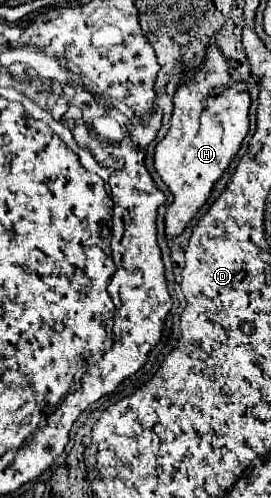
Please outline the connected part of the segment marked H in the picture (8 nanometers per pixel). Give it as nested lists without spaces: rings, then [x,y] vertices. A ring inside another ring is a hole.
[[[209,45],[207,49],[207,63],[211,65],[211,81],[207,79],[209,73],[203,77],[197,77],[185,85],[181,85],[173,97],[173,113],[170,119],[169,131],[163,141],[155,147],[155,169],[173,193],[173,203],[167,207],[165,215],[165,235],[177,237],[187,223],[193,219],[193,215],[203,207],[203,203],[209,199],[213,185],[221,179],[233,157],[237,155],[243,137],[249,131],[249,105],[251,97],[243,89],[243,85],[233,85],[223,91],[217,97],[209,97],[205,101],[205,109],[201,111],[201,97],[207,97],[209,93],[215,93],[217,87],[227,87],[231,83],[225,57],[221,57],[221,51],[217,45]],[[197,113],[199,117],[199,131],[197,131]]]

